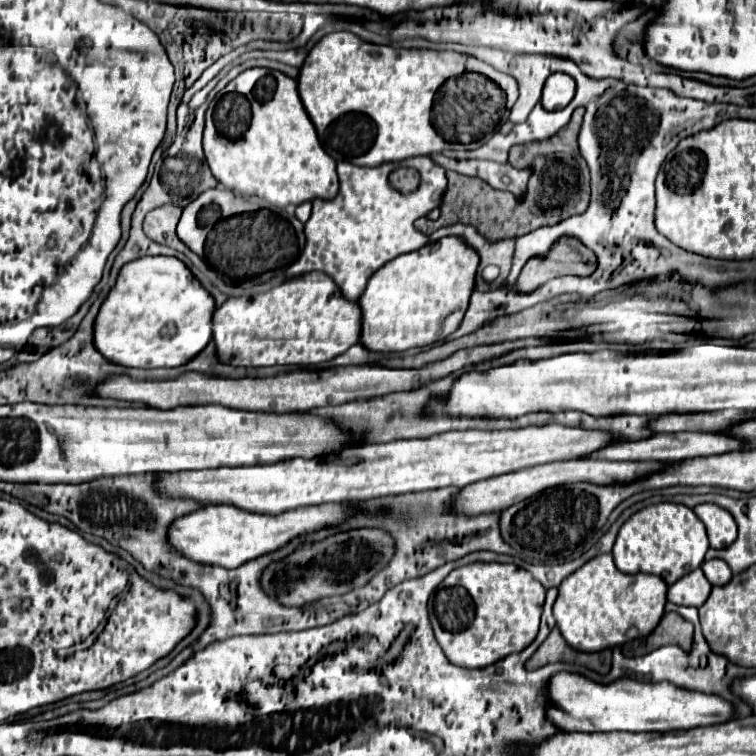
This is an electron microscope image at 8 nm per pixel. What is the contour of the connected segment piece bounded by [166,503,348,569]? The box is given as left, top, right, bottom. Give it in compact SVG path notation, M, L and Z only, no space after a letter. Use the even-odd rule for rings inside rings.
M326 503L318 507L302 507L292 509L277 515L258 515L258 513L242 513L240 509L232 509L230 505L214 505L196 509L188 515L182 515L172 521L168 527L166 543L182 557L206 563L206 565L220 565L226 569L240 567L242 563L256 559L264 553L276 551L290 539L300 533L316 531L326 525L336 525L346 517L348 509L342 503Z

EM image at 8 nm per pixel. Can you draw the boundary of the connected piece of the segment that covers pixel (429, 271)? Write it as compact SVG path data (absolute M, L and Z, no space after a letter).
M442 237L426 247L420 247L418 251L410 251L402 257L396 257L394 261L388 261L370 277L366 291L358 299L362 307L360 343L364 343L372 351L406 351L412 347L426 347L446 339L458 329L470 305L476 269L478 253L474 253L470 245L458 241L458 237Z

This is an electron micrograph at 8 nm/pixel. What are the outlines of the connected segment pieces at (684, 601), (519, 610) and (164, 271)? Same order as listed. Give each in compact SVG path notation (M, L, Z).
M694 569L690 575L680 577L674 585L668 587L668 601L676 605L690 605L700 607L710 595L710 581L704 577L702 569Z
M470 563L450 571L432 595L430 623L448 661L482 669L528 647L540 625L546 589L534 575L512 563Z
M142 257L126 263L94 323L94 345L108 361L126 367L178 367L196 357L212 339L214 297L178 257Z

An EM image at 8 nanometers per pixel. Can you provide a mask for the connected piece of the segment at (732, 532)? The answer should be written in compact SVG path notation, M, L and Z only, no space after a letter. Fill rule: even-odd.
M702 503L694 507L694 513L706 525L710 547L722 549L732 545L732 541L736 539L736 525L734 525L734 517L726 509L714 503Z

